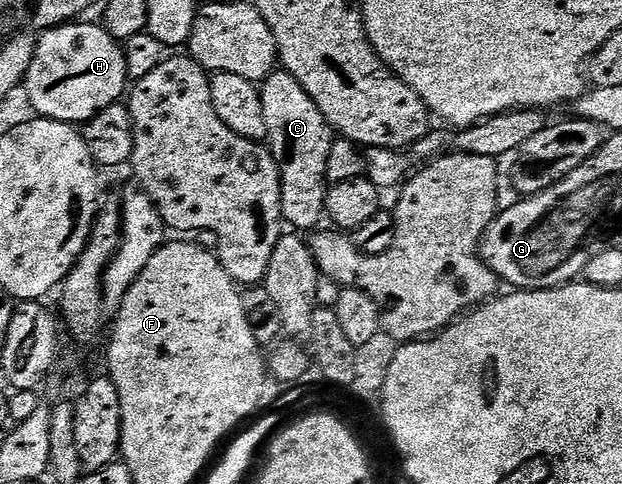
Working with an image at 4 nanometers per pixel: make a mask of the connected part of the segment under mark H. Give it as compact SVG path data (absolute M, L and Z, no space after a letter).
M83 22L54 26L36 42L25 84L38 116L83 125L126 94L129 76L122 44L102 24Z

